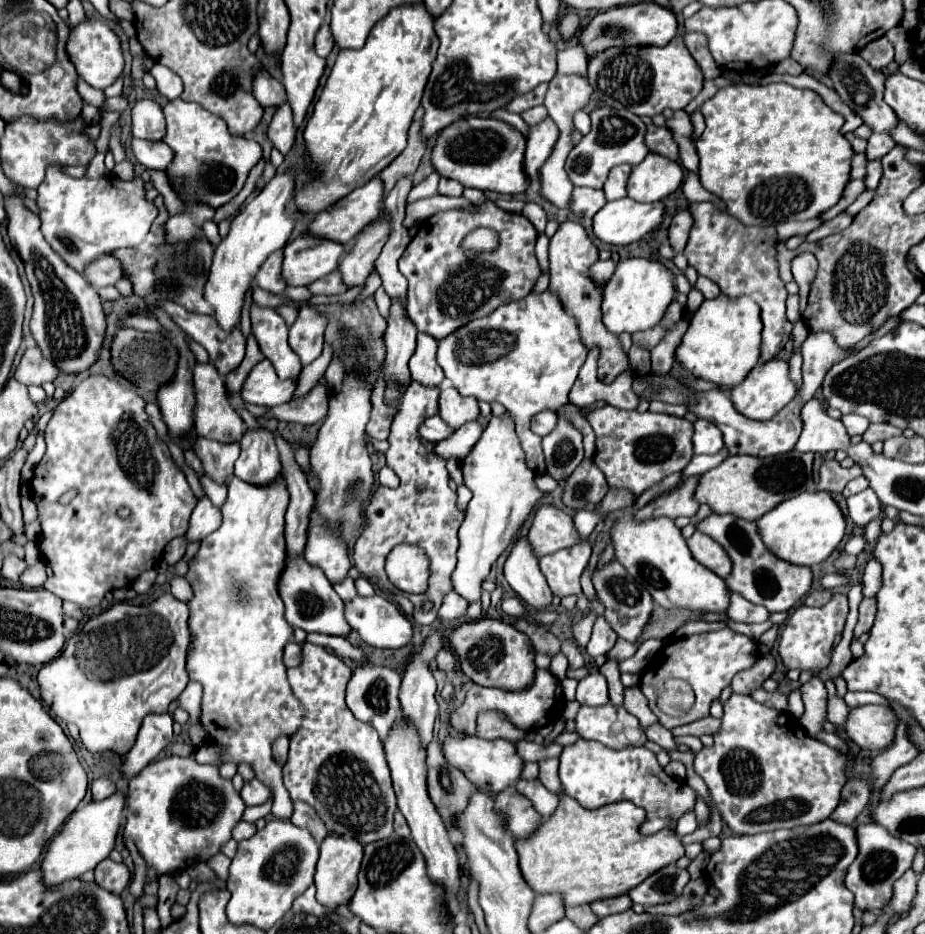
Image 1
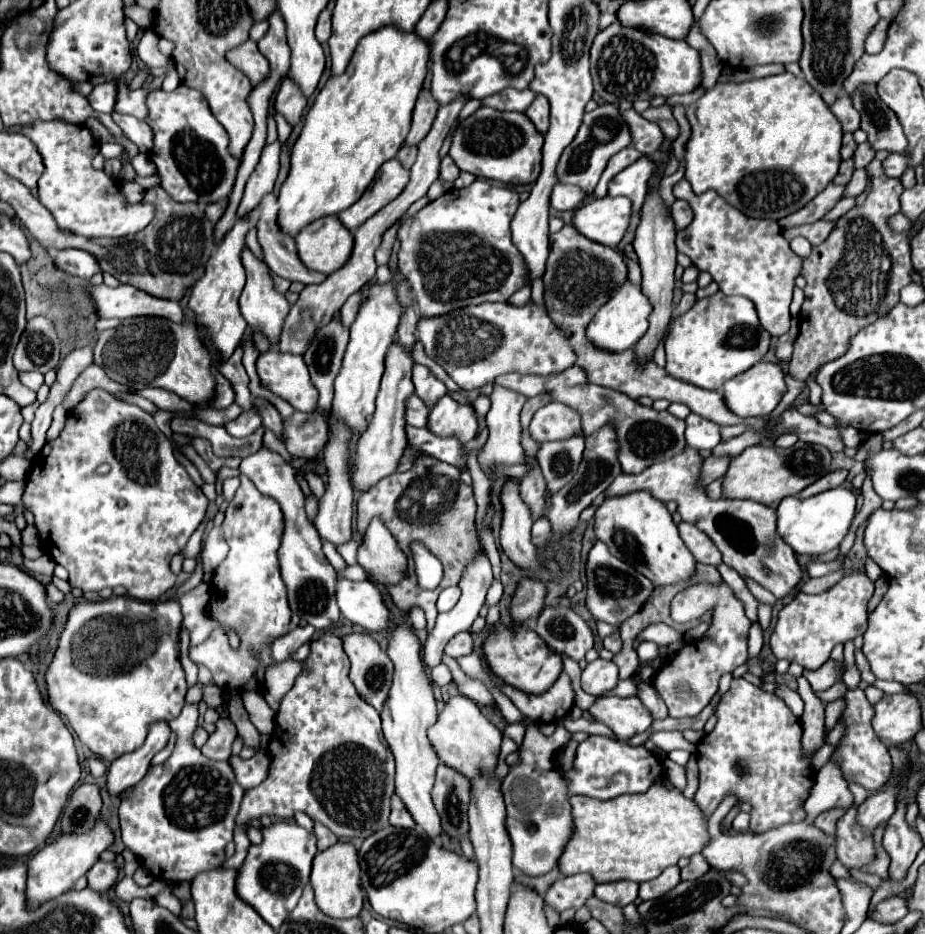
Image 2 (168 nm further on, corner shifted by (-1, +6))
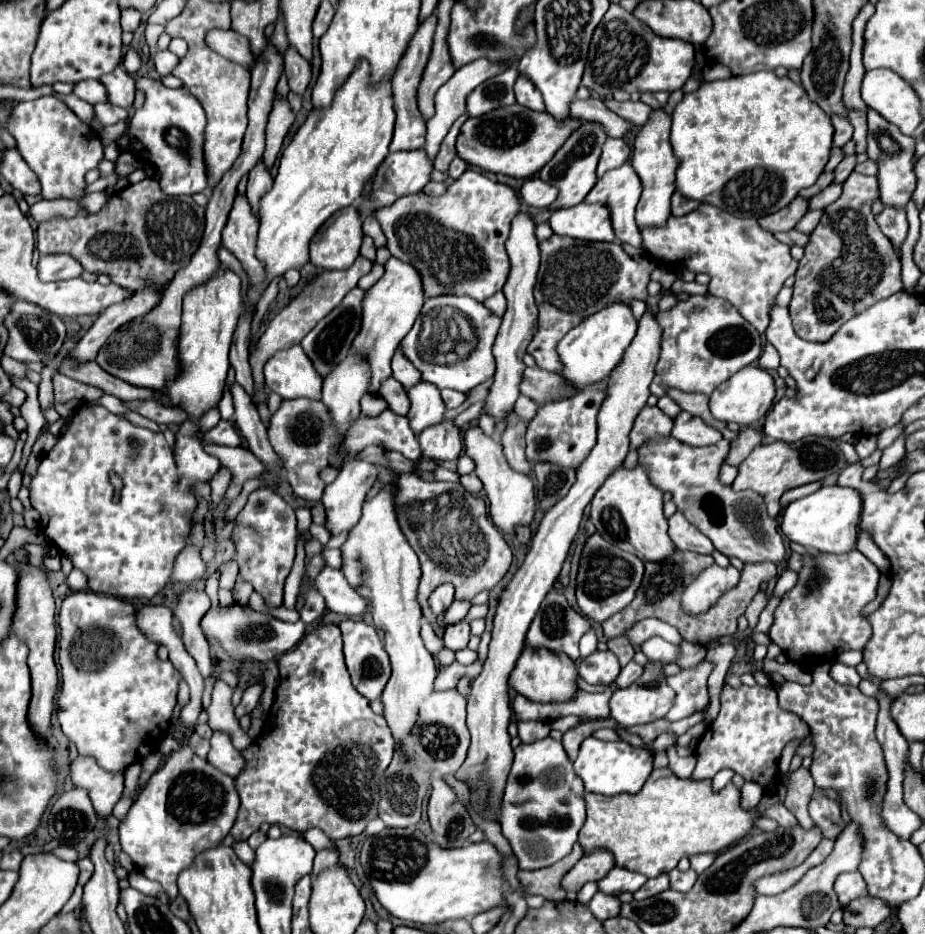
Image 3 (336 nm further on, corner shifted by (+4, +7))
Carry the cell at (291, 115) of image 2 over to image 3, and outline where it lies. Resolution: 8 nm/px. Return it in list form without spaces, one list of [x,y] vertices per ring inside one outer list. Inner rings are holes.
[[[292,46],[284,52],[284,68],[286,68],[286,76],[288,76],[288,84],[292,92],[304,94],[308,82],[310,82],[310,62],[306,58],[302,58],[300,54],[296,54],[296,50],[292,50]]]

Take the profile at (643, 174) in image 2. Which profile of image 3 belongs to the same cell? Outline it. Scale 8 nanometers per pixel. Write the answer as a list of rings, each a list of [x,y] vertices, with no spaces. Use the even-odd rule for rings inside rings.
[[[628,162],[604,174],[596,182],[596,186],[588,192],[586,198],[586,202],[606,204],[610,208],[616,240],[622,244],[632,244],[634,248],[642,246],[640,230],[634,222],[634,210],[638,200],[640,200],[640,178]]]

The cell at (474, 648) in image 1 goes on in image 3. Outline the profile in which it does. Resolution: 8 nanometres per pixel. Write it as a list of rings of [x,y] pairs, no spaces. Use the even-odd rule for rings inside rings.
[[[528,646],[522,650],[522,656],[518,658],[514,672],[510,674],[510,686],[518,694],[536,702],[562,702],[572,698],[572,694],[576,694],[578,690],[576,680],[578,680],[576,662],[570,660],[566,654],[558,654],[546,648],[532,650]]]

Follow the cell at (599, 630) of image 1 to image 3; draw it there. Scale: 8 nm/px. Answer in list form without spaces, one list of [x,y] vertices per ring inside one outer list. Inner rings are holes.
[[[618,636],[618,638],[608,640],[608,650],[612,650],[618,656],[620,666],[626,666],[634,658],[634,646],[624,636]]]

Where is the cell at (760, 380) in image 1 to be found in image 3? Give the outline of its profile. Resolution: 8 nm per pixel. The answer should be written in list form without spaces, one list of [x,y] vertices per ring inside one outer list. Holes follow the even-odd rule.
[[[746,366],[712,392],[710,412],[720,422],[726,422],[726,424],[736,422],[738,426],[752,426],[752,424],[758,424],[772,408],[774,394],[776,394],[776,388],[774,388],[772,376],[758,366]]]

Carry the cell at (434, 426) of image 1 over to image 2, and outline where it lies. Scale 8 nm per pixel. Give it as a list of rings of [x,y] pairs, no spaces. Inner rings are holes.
[[[411,395],[407,401],[407,415],[405,421],[413,427],[427,427],[427,419],[429,419],[429,407],[425,403],[421,403],[421,399],[417,399],[417,395]]]

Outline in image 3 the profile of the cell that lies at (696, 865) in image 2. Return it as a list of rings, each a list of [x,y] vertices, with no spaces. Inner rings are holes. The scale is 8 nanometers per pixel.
[[[674,868],[674,870],[670,870],[668,876],[670,876],[670,888],[678,890],[678,892],[688,892],[696,882],[696,872],[694,870],[680,872],[678,868]]]

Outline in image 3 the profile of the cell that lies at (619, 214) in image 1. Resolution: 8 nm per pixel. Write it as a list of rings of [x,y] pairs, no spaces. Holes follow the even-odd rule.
[[[580,202],[572,208],[556,210],[548,218],[550,228],[558,236],[578,238],[578,240],[614,240],[614,230],[610,222],[610,212],[602,204]]]

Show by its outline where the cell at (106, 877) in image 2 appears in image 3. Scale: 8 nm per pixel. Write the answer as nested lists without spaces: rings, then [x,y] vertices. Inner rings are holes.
[[[82,858],[82,860],[78,860],[78,866],[80,866],[78,884],[82,884],[82,886],[84,886],[84,884],[90,880],[92,872],[94,872],[94,864],[92,864],[92,860],[90,860],[90,858]]]

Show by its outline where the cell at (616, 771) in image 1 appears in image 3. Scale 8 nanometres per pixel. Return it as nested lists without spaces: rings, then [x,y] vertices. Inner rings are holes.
[[[590,736],[580,746],[580,754],[574,762],[574,770],[584,780],[586,792],[596,792],[604,796],[614,796],[622,792],[636,794],[652,772],[652,754],[644,748],[630,746],[624,740],[604,742],[604,740]]]

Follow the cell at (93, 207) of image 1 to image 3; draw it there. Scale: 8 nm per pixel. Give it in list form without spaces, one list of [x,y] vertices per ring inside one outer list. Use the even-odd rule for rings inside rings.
[[[42,96],[32,102],[16,104],[6,128],[16,138],[18,152],[26,164],[38,174],[42,184],[42,198],[80,200],[84,196],[84,174],[98,168],[104,158],[104,148],[96,130],[82,122],[60,98]]]

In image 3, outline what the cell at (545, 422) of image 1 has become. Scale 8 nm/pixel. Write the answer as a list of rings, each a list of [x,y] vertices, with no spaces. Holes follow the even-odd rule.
[[[596,382],[570,398],[540,406],[534,420],[530,420],[526,432],[528,462],[552,462],[576,470],[576,466],[584,462],[584,456],[588,456],[592,446],[596,444],[596,414],[600,410],[600,402],[604,402],[606,390],[608,382]]]

